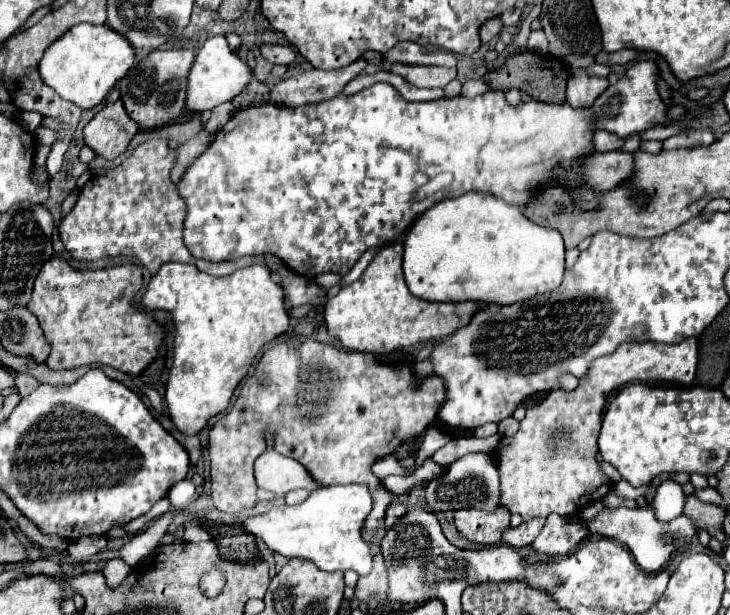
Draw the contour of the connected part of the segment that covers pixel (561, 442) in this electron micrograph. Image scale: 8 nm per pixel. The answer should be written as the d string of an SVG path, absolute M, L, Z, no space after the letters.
M697 339L681 343L621 343L611 355L593 361L589 375L573 391L551 391L543 403L529 407L519 431L503 439L495 449L495 465L501 481L501 505L519 513L523 521L557 513L569 517L585 505L603 499L611 491L609 477L597 463L597 437L605 397L631 381L675 381L691 385L697 369Z

